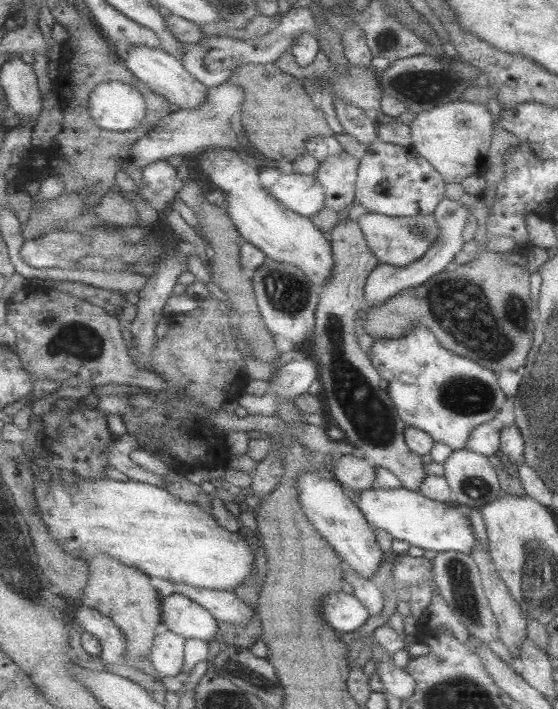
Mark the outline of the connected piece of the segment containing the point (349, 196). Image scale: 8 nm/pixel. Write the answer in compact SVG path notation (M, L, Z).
M343 151L320 161L316 176L326 190L326 208L341 212L355 200L356 172L359 160Z

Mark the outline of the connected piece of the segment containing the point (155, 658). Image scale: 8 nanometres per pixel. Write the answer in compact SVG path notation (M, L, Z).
M167 630L156 636L150 660L156 676L179 676L185 664L185 637Z

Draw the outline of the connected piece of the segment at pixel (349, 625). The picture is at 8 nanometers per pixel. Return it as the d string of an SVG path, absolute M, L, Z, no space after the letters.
M343 591L329 593L324 598L322 614L326 622L339 633L359 628L370 615L355 596Z

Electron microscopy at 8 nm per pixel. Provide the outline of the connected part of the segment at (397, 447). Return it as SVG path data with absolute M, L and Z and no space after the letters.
M345 218L337 222L332 231L333 256L335 256L336 264L332 270L332 278L328 283L324 284L320 294L320 304L317 310L317 326L312 336L311 357L319 363L321 376L319 380L322 383L328 406L330 408L330 416L333 417L336 427L344 432L344 439L353 447L357 447L377 466L382 466L390 470L401 483L401 487L416 490L421 479L426 475L422 469L420 456L415 454L405 445L404 430L407 427L396 412L396 407L392 403L387 389L379 387L380 374L372 366L369 361L368 354L359 349L357 345L356 330L356 314L363 307L363 288L366 280L372 270L379 264L379 260L367 245L364 239L364 233L361 232L360 225L355 221Z

